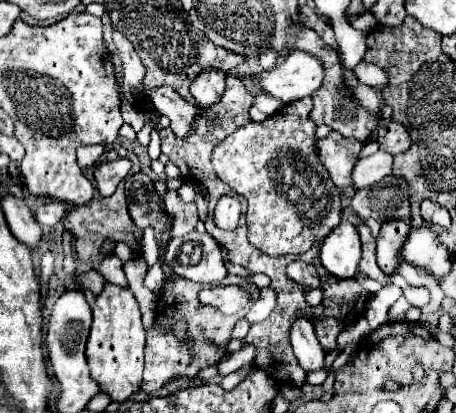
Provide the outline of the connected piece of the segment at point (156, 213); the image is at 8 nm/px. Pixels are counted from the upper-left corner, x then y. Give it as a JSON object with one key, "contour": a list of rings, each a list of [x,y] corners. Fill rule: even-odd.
{"contour":[[[143,174],[133,176],[131,180],[125,182],[125,192],[127,192],[127,208],[137,224],[137,228],[153,228],[155,230],[155,240],[159,246],[159,260],[167,252],[167,244],[171,240],[171,226],[173,226],[173,216],[163,208],[159,196],[151,192],[151,180]],[[135,184],[143,184],[143,188],[149,188],[147,192],[143,190],[133,190]]]}

